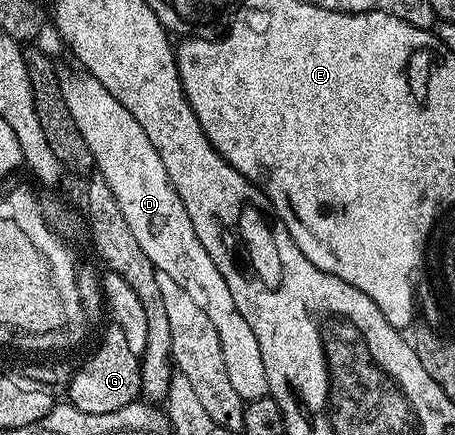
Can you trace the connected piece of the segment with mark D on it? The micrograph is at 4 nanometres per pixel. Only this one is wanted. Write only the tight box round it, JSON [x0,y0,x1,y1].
[61,71,269,401]

